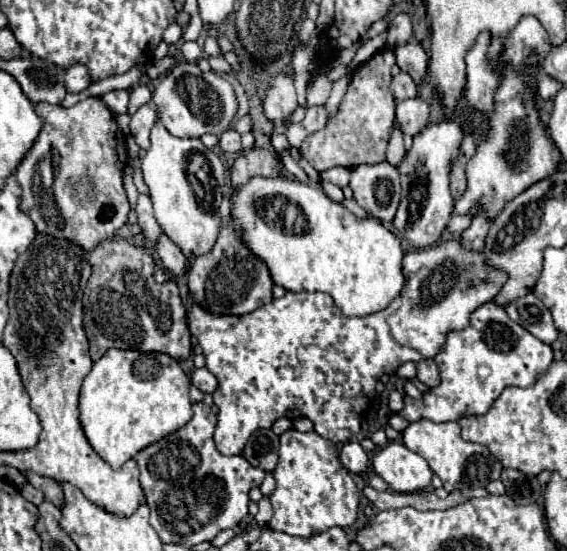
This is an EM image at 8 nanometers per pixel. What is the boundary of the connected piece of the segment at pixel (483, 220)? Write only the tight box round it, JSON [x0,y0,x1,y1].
[461,213,491,251]

